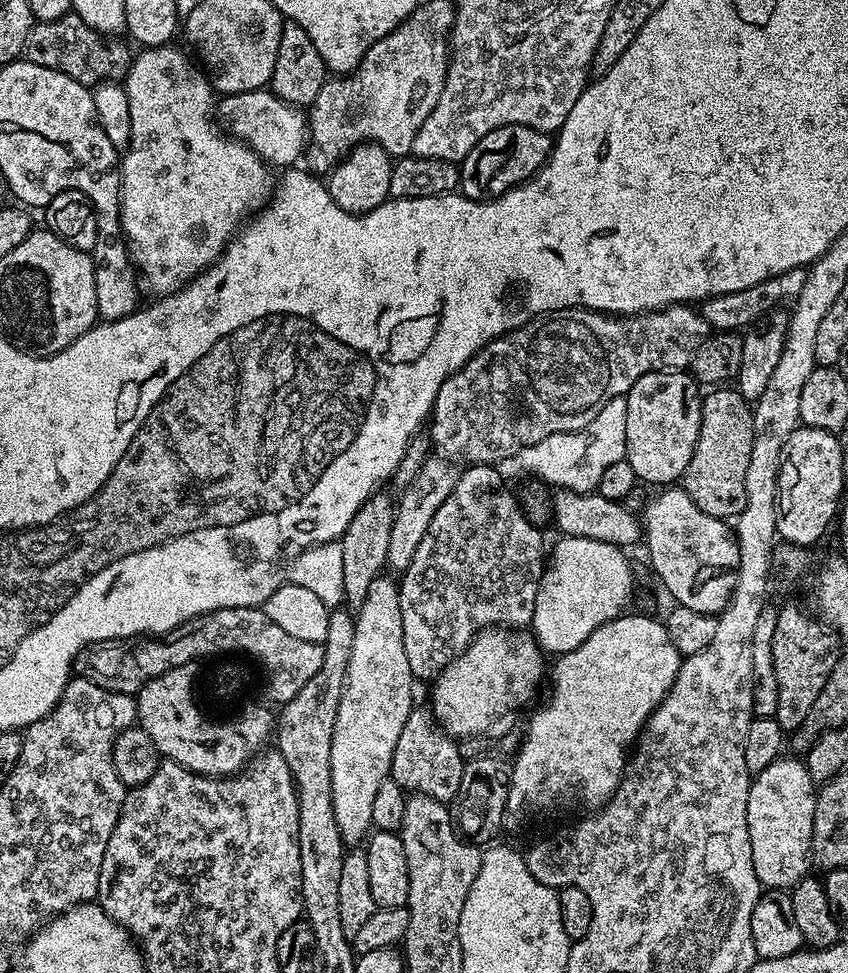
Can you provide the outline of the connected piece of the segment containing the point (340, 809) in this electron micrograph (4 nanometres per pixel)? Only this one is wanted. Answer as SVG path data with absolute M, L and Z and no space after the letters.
M382 574L370 582L366 602L355 611L354 646L350 649L350 666L342 702L338 702L334 738L330 742L334 820L348 846L359 845L369 835L378 786L389 779L394 746L398 746L402 726L406 726L406 718L414 707L414 677L406 659L406 645L402 643L400 589L397 581L391 578L391 575Z

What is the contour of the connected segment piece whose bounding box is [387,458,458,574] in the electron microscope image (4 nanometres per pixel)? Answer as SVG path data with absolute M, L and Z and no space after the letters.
M429 458L425 460L422 470L418 470L418 476L405 492L399 493L394 514L394 526L390 530L390 550L388 551L387 567L393 573L402 574L410 566L414 558L414 550L422 543L426 535L426 529L430 526L434 514L438 514L438 506L450 498L450 490L454 490L458 468L455 468L453 461L448 458Z

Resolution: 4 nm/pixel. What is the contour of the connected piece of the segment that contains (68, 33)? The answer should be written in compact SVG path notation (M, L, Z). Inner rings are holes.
M69 14L57 20L42 20L33 24L30 38L26 38L23 59L50 70L58 70L79 84L95 86L101 82L120 82L132 65L133 49L128 49L120 38L88 28L82 18Z

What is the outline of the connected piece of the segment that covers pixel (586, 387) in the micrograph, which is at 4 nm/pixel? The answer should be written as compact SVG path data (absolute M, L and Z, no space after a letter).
M672 304L669 308L660 308L656 312L641 312L638 316L610 316L606 312L591 312L589 308L560 308L556 312L536 316L529 324L523 324L520 328L515 328L513 332L506 333L505 336L498 336L495 340L487 341L477 356L469 358L466 366L450 373L446 382L442 382L430 417L430 425L432 424L430 435L435 451L448 458L461 456L465 460L463 463L468 466L474 464L496 466L501 460L518 454L518 450L526 446L534 446L542 442L542 438L550 438L550 434L582 430L587 424L594 422L594 418L598 418L598 410L602 410L602 406L606 406L610 398L627 396L630 386L634 386L634 382L638 382L642 374L685 371L692 363L694 350L698 350L698 346L702 346L702 342L706 342L706 338L712 335L713 331L706 322L706 318L702 318L695 307L687 304Z

